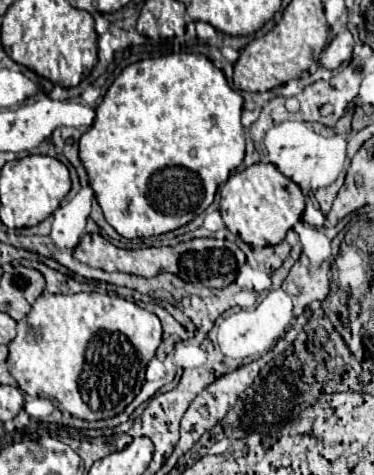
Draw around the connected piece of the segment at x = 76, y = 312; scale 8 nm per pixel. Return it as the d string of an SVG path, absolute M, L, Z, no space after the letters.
M97 292L91 293L75 293L75 295L51 295L51 293L43 293L37 297L37 301L33 303L29 315L25 319L21 319L17 323L17 337L9 343L9 365L11 365L11 375L15 377L17 385L31 397L49 397L51 403L59 409L59 411L67 411L71 413L73 417L79 417L79 419L85 419L85 421L99 421L99 419L109 419L109 417L115 417L119 415L135 397L137 393L141 391L143 383L145 383L145 367L147 363L153 359L157 347L161 345L161 321L157 319L155 313L149 313L145 309L141 309L139 305L135 305L133 301L127 301L114 292L101 294Z

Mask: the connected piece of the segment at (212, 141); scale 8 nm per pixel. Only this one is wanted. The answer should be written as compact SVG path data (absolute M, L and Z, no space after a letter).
M181 53L181 87L179 87L179 83L175 83L177 81L175 79L177 71L179 71L179 67L177 67L177 61L173 65L173 57L171 57L171 69L169 71L165 69L165 57L143 59L143 61L137 61L137 63L129 65L129 67L125 67L121 71L121 75L113 81L113 85L109 87L109 91L105 93L101 105L97 107L97 117L95 117L93 125L79 139L79 157L81 157L83 165L85 165L87 175L89 175L89 183L93 187L93 191L95 191L95 199L101 205L107 223L121 237L127 237L127 239L158 236L161 233L175 231L175 229L187 225L191 219L195 219L197 215L201 215L213 203L217 187L223 181L227 181L229 173L235 167L239 167L243 163L243 157L245 157L245 131L243 131L243 125L241 125L241 111L243 111L243 97L241 97L241 93L237 93L237 91L233 91L229 87L223 71L217 69L205 55L199 55L199 53Z

